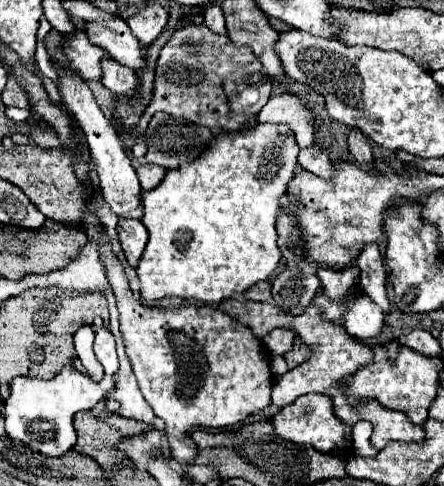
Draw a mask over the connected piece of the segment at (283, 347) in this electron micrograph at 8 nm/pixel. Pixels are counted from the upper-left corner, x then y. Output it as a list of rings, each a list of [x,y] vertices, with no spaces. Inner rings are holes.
[[[274,328],[270,334],[266,334],[262,338],[262,342],[268,346],[268,350],[272,354],[286,354],[294,342],[294,330],[292,328]]]

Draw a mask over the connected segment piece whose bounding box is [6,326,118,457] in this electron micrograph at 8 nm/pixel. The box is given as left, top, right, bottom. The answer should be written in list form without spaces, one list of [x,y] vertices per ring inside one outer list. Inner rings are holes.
[[[93,326],[95,340],[93,349],[104,369],[104,380],[94,382],[86,374],[78,372],[76,366],[68,364],[62,372],[58,372],[50,380],[32,378],[32,376],[16,376],[10,384],[10,396],[6,398],[6,434],[12,440],[24,442],[32,450],[44,456],[60,457],[72,450],[76,443],[76,430],[72,426],[72,418],[80,410],[90,410],[98,400],[110,394],[114,388],[112,374],[118,370],[118,356],[115,339],[106,326]]]

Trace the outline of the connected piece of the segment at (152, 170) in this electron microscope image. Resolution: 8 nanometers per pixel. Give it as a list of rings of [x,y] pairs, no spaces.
[[[144,164],[144,166],[138,166],[136,168],[136,174],[140,178],[142,190],[152,190],[152,188],[156,188],[162,182],[166,170],[164,168],[158,168],[156,164]]]

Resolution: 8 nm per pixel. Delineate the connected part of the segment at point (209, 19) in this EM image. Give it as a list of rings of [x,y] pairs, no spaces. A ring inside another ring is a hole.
[[[210,4],[204,12],[204,24],[216,32],[216,34],[226,34],[226,24],[224,24],[224,14],[222,14],[222,8],[218,4]]]

